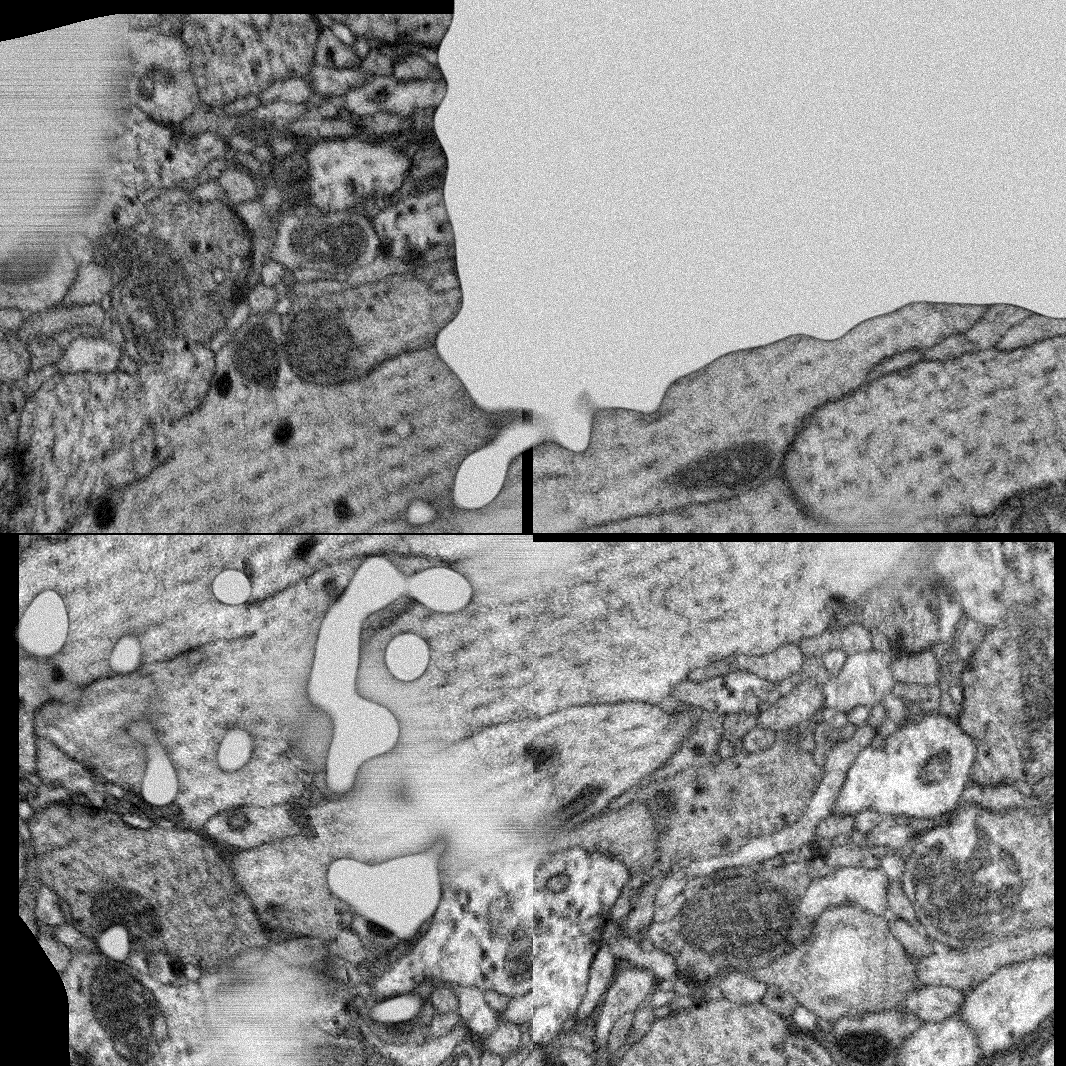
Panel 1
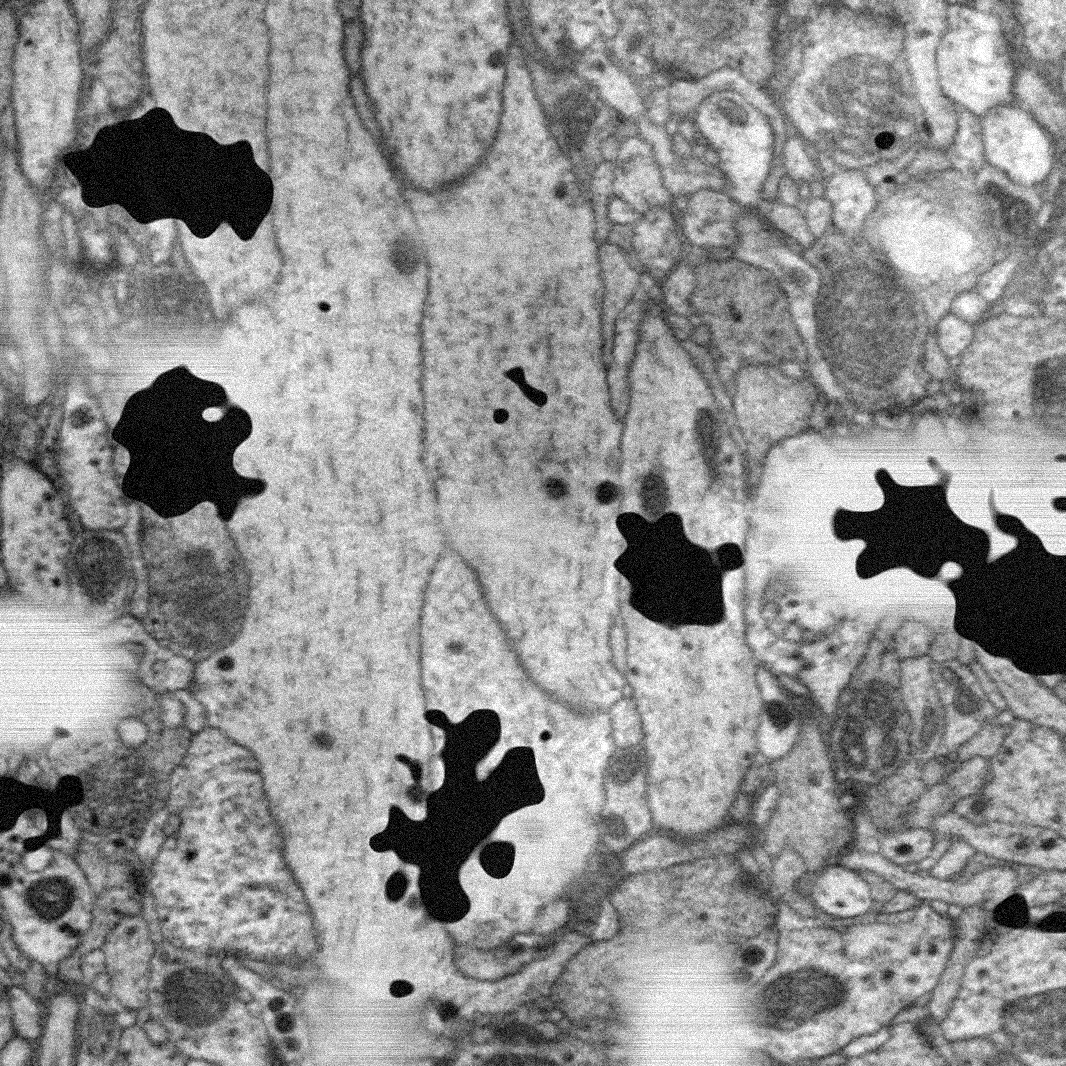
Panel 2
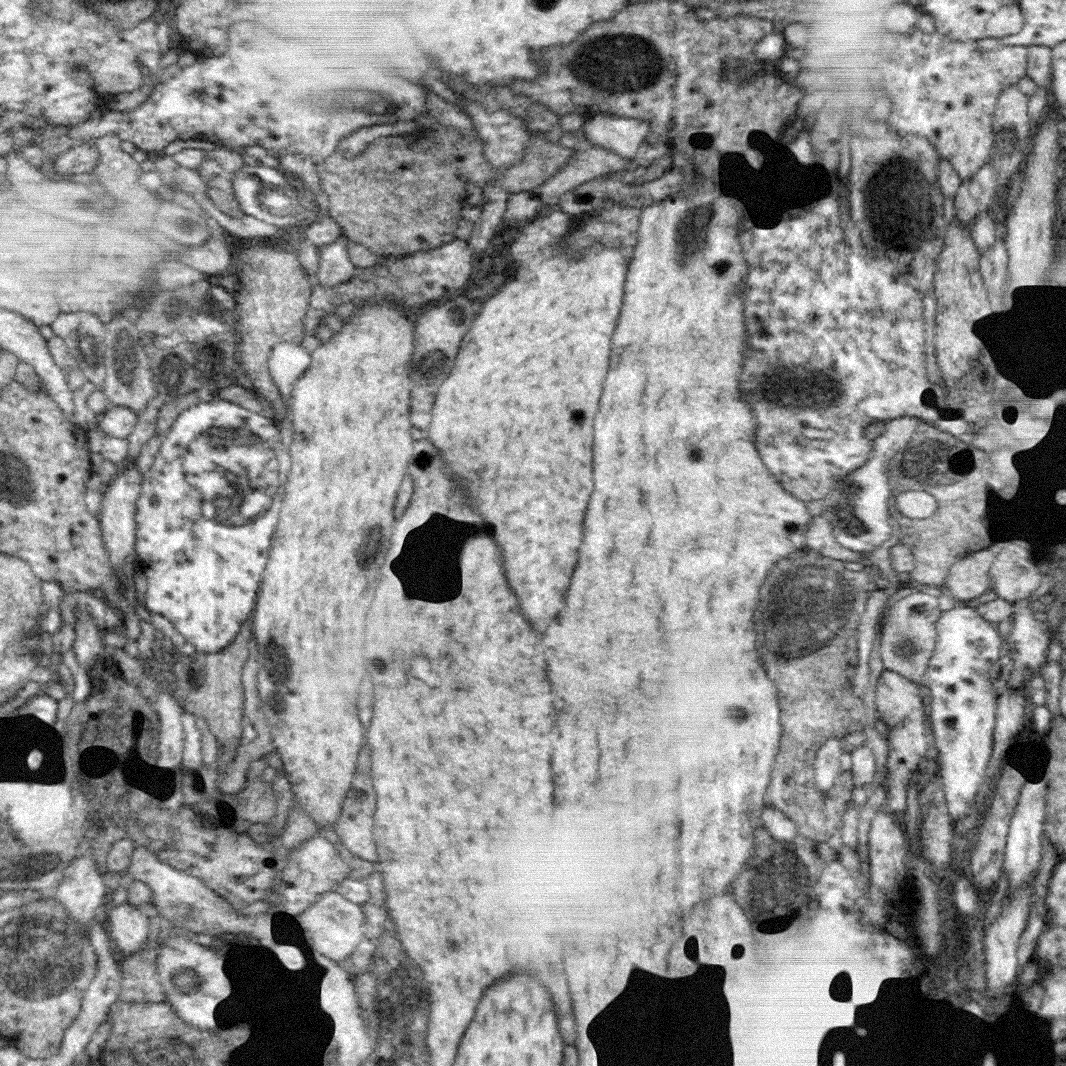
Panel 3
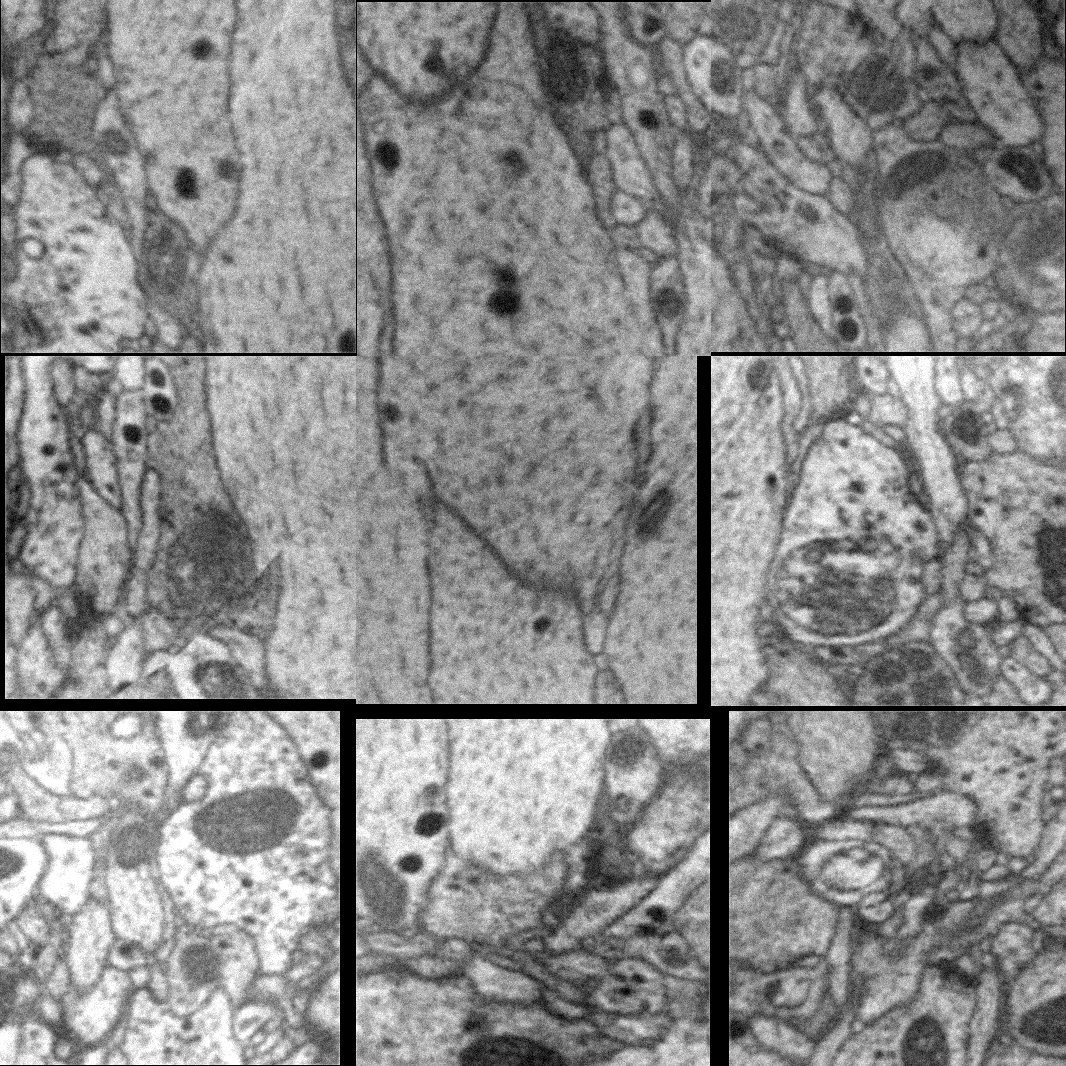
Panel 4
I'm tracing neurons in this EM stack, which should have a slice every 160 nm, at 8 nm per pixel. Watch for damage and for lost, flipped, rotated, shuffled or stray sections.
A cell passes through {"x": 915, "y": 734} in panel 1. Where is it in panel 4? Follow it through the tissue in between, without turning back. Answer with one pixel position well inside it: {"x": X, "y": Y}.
{"x": 714, "y": 74}

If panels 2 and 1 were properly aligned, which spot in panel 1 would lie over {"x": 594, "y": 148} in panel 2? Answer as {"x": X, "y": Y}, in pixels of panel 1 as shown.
{"x": 883, "y": 624}

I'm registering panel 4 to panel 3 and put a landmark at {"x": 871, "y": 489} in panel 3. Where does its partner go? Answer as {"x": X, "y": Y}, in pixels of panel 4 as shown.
{"x": 174, "y": 733}

